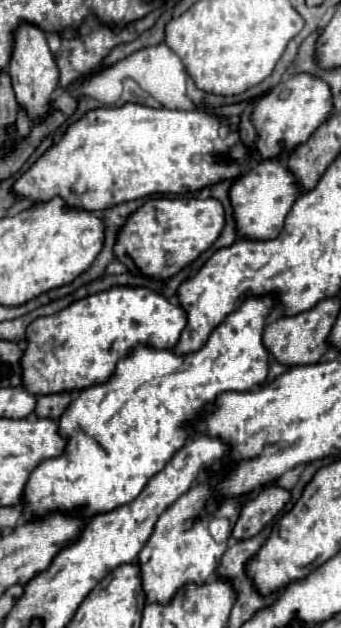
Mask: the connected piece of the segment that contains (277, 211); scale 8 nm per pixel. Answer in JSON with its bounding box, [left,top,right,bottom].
[230,159,302,239]

